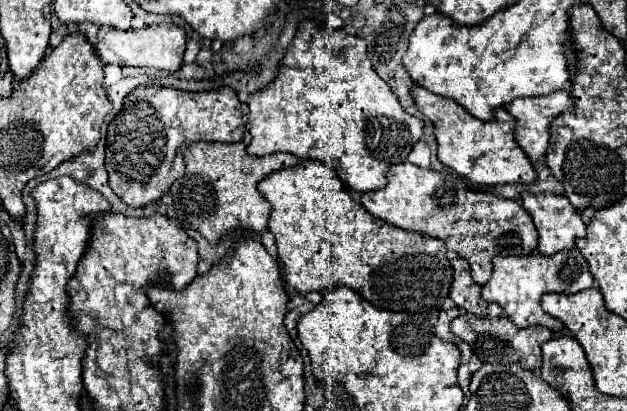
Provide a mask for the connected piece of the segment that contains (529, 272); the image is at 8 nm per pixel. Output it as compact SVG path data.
M566 250L558 252L554 256L540 256L540 254L530 254L530 256L496 256L494 260L494 272L492 278L488 280L486 286L482 286L482 298L488 302L496 302L504 308L506 316L518 326L518 328L528 328L528 326L546 326L552 332L564 330L564 324L560 320L552 320L550 314L544 314L540 306L540 298L546 292L574 293L575 286L578 292L586 290L594 284L594 278L586 266L586 260L578 250Z

